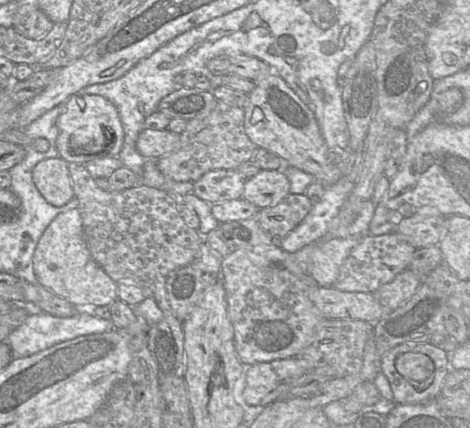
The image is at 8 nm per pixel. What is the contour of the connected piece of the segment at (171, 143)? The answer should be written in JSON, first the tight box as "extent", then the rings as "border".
{"extent":[136,128,180,158],"border":[[[144,128],[136,141],[136,150],[144,158],[160,158],[179,148],[180,134]]]}

